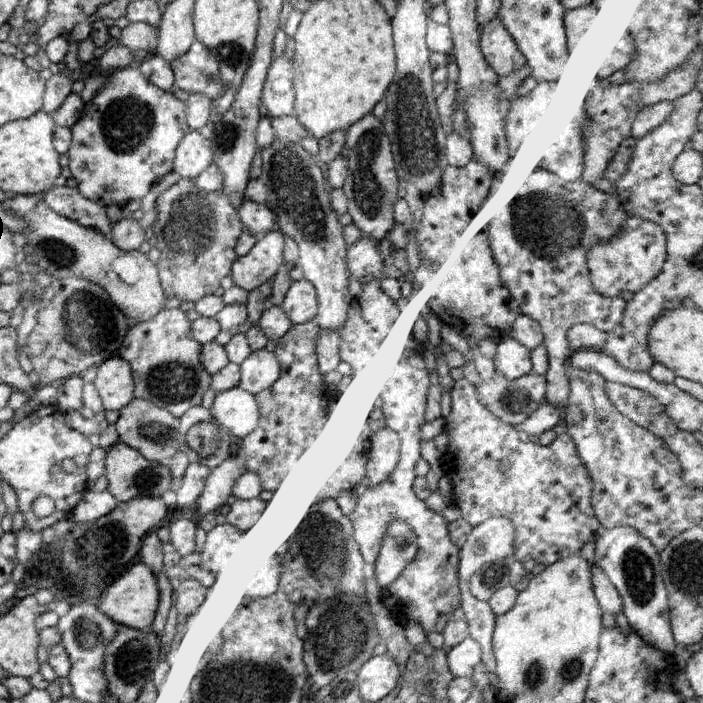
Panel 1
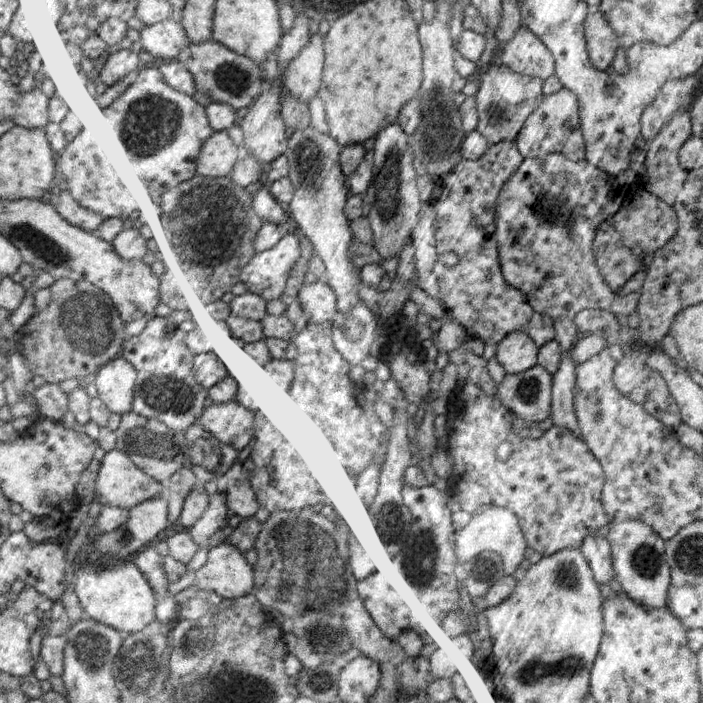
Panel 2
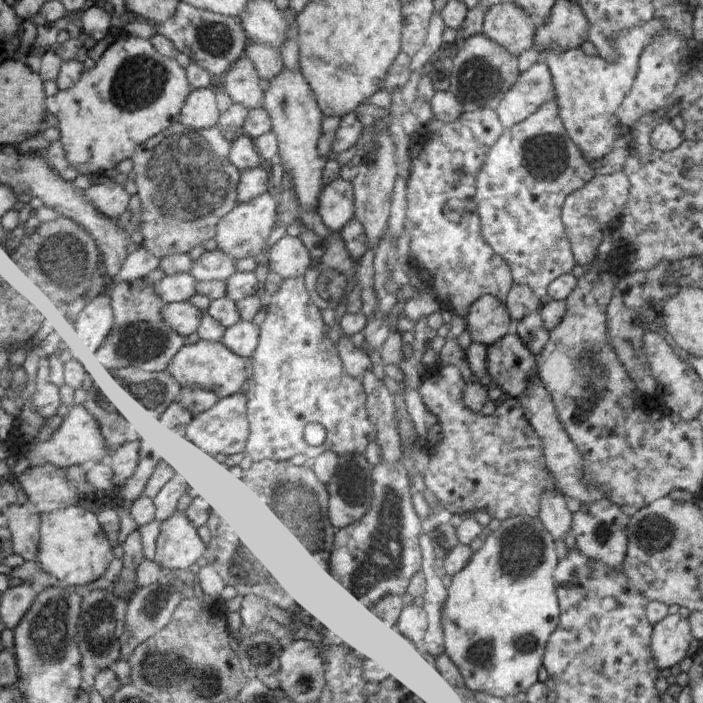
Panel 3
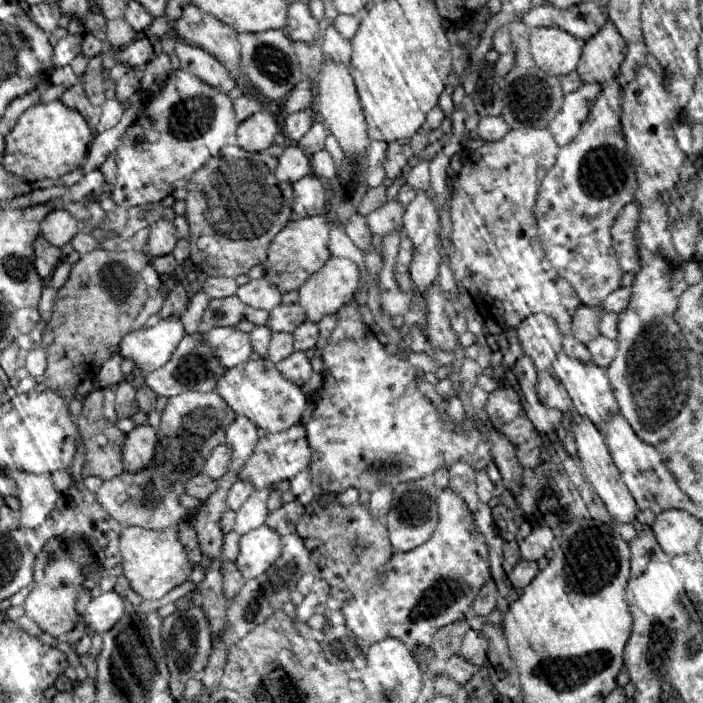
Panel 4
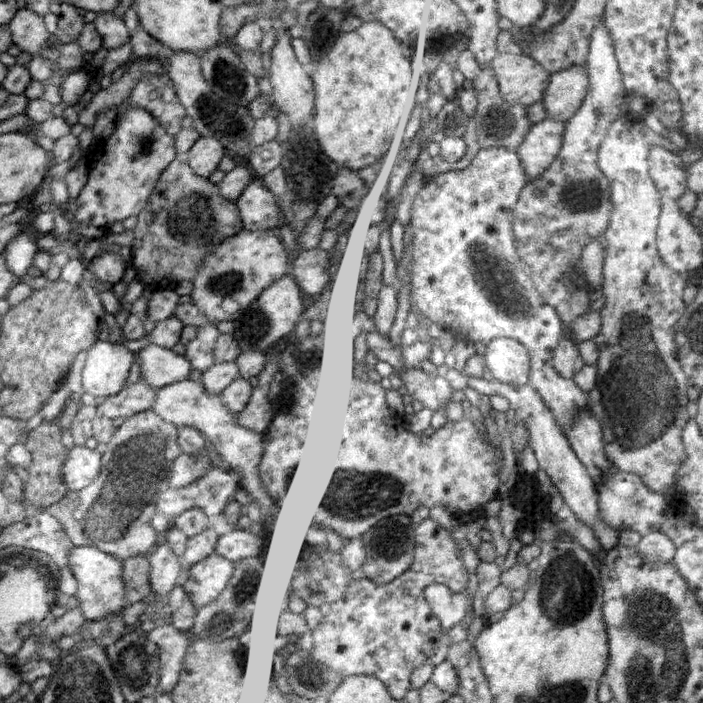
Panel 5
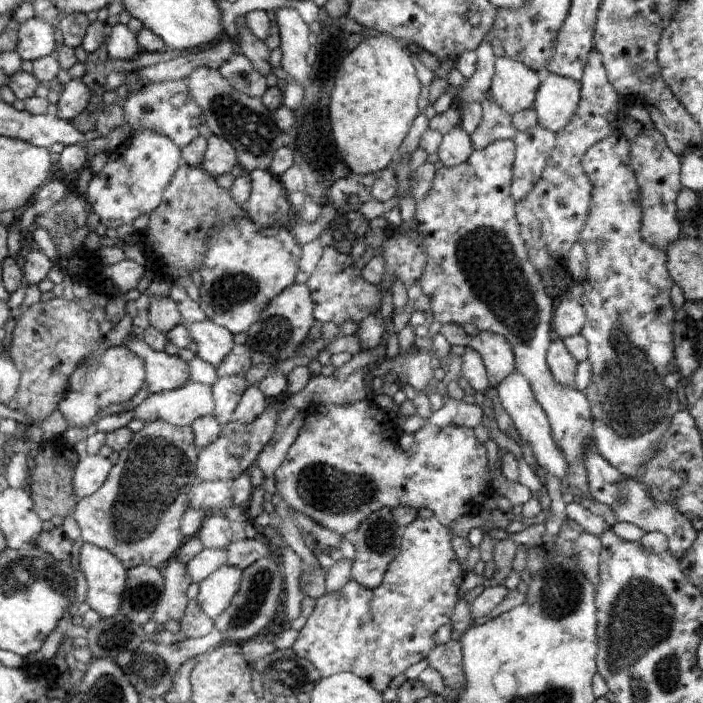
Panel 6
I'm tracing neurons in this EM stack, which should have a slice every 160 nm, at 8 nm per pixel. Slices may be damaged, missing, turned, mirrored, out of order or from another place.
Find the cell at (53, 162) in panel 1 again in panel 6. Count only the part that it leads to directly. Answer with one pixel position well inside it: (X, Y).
(0, 175)

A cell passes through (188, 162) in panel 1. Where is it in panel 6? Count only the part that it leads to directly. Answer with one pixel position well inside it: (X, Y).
(221, 158)

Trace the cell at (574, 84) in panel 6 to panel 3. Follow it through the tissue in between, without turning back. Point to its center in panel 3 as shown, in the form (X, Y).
(569, 26)

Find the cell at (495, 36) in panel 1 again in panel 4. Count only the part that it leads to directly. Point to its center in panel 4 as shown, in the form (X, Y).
(556, 53)

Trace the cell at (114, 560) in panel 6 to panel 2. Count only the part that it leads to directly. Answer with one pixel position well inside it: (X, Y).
(121, 596)

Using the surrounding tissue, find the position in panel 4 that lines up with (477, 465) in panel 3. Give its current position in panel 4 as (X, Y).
(546, 474)

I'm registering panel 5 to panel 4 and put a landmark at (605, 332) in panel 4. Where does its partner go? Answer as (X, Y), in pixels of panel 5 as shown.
(581, 358)

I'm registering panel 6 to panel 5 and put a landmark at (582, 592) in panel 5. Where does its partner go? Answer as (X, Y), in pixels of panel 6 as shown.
(573, 589)

